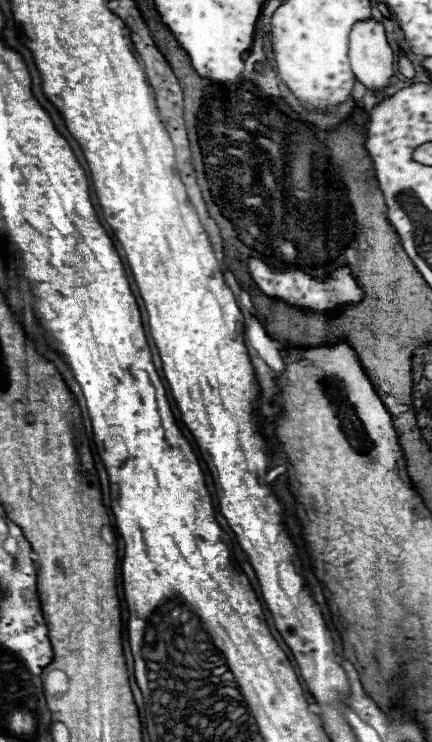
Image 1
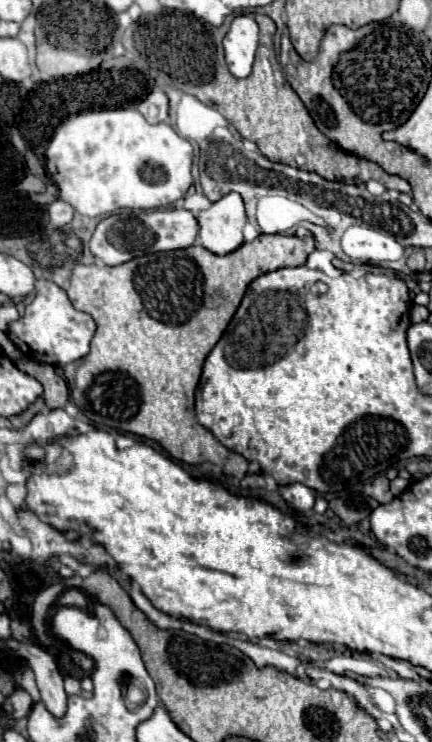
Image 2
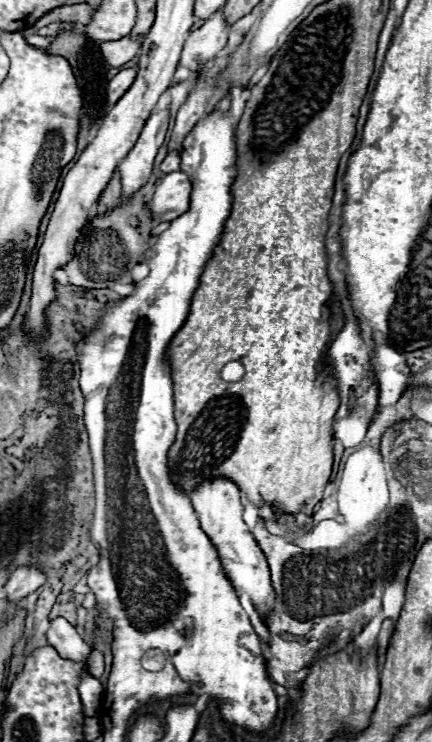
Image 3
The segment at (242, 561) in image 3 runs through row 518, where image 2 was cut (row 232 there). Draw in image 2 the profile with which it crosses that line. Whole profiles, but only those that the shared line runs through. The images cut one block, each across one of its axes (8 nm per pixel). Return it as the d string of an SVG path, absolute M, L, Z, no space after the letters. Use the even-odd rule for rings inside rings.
M236 192L226 194L214 202L208 210L198 214L198 242L212 254L230 254L244 242L242 228L246 224L246 212L242 196Z

